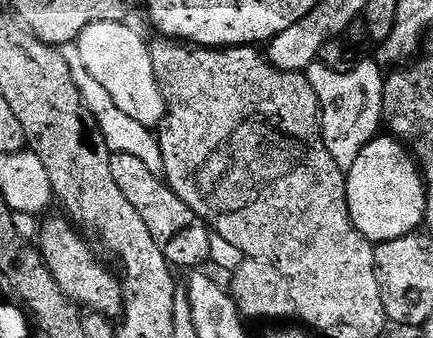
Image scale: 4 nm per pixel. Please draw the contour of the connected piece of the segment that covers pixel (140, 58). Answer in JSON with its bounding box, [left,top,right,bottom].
[75,21,165,130]

